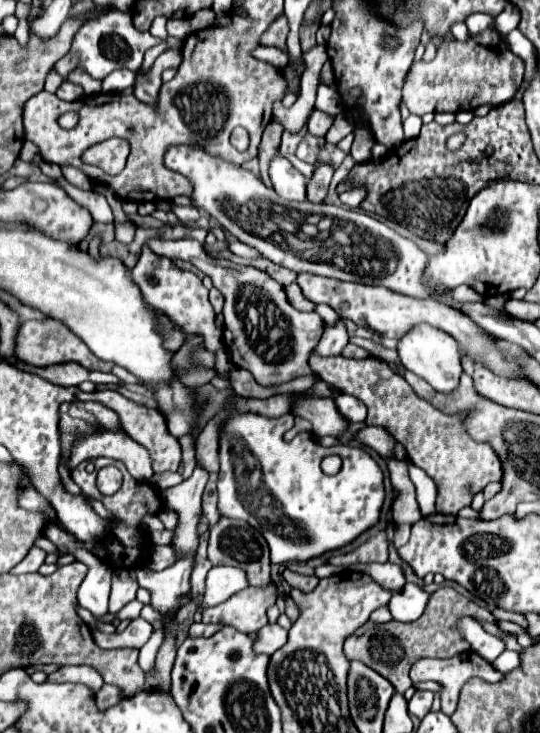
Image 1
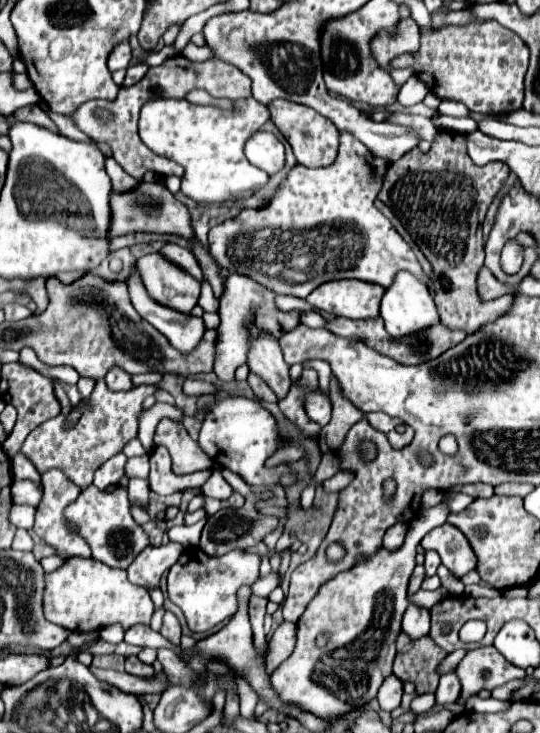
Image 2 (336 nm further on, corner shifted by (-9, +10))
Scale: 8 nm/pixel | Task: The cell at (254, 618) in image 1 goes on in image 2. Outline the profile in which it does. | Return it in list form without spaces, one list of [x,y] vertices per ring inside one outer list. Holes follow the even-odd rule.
[[[185,548],[169,568],[167,592],[171,602],[183,610],[189,630],[207,632],[237,612],[237,590],[245,584],[253,584],[257,576],[259,556],[255,552],[231,550],[223,556],[209,556],[201,552],[201,548]]]

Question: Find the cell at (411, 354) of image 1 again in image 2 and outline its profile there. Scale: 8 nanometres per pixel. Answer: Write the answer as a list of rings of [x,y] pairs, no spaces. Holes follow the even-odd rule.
[[[397,272],[391,286],[385,288],[385,294],[381,298],[379,316],[385,320],[385,330],[393,338],[407,336],[409,332],[419,332],[421,328],[427,328],[427,326],[433,326],[439,322],[433,294],[429,292],[429,288],[419,278],[415,278],[409,272]]]

